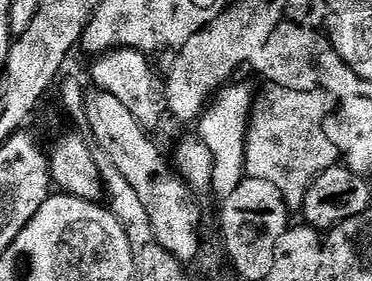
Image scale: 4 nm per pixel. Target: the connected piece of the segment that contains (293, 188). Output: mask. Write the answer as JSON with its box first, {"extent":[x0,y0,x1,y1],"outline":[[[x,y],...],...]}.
{"extent":[243,84,341,210],"outline":[[[267,84],[260,92],[258,89],[251,105],[243,163],[246,175],[277,186],[281,198],[291,210],[302,209],[312,180],[325,170],[336,167],[341,160],[340,148],[325,136],[325,112],[318,108],[322,100],[325,96],[321,91],[306,93]]]}

